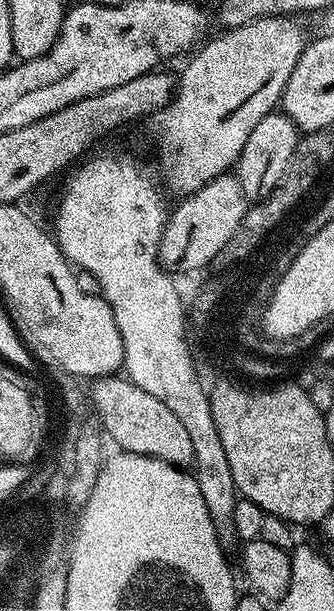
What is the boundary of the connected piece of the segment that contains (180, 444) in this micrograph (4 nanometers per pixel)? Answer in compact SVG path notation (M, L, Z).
M121 375L96 378L92 385L92 412L97 412L96 420L100 428L107 437L109 432L109 437L117 444L118 450L158 457L178 467L193 465L193 448L187 435L187 427L183 427L183 423L171 412L167 403L155 399L155 395L143 391Z

